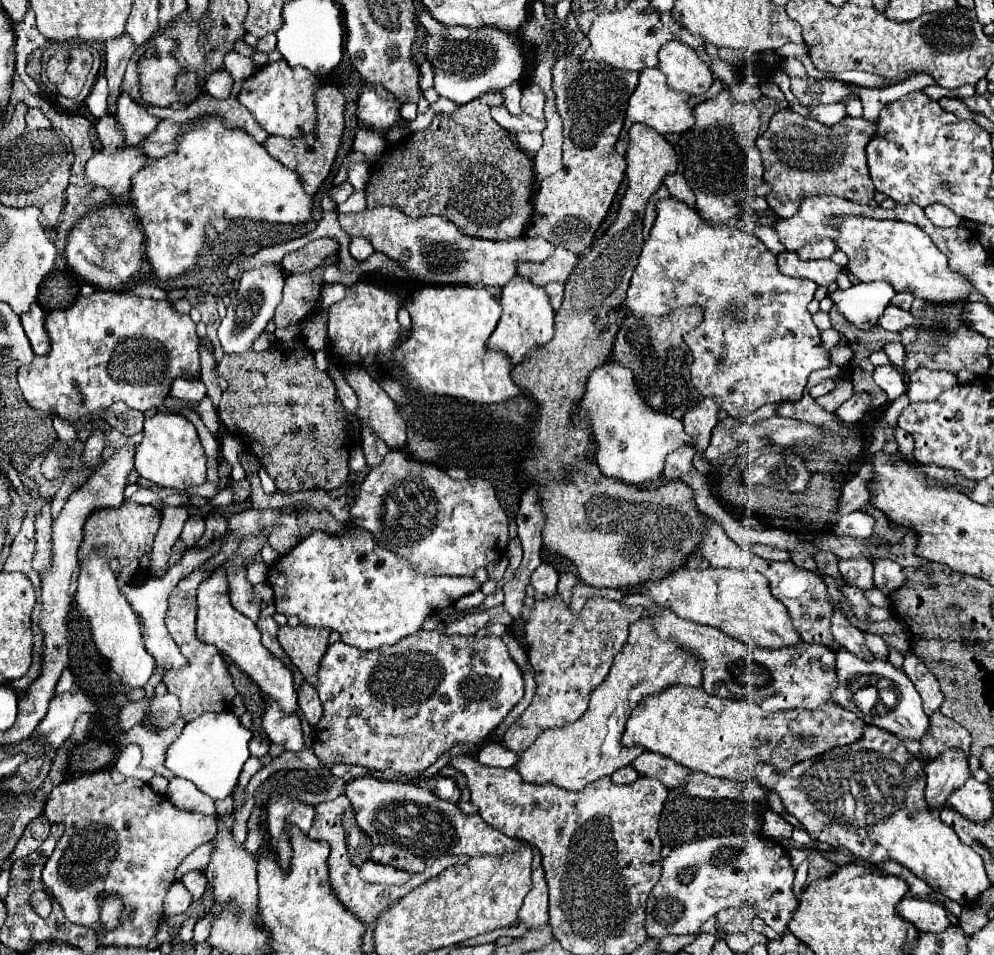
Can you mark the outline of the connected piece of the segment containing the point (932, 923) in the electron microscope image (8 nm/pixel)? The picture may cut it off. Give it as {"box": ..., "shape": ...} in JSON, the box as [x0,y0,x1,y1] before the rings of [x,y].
{"box":[896,897,950,933],"shape":[[[904,897],[898,905],[896,911],[902,919],[914,923],[918,931],[930,931],[930,933],[940,933],[950,925],[948,913],[942,905],[930,903],[926,899],[916,899],[916,897]]]}

